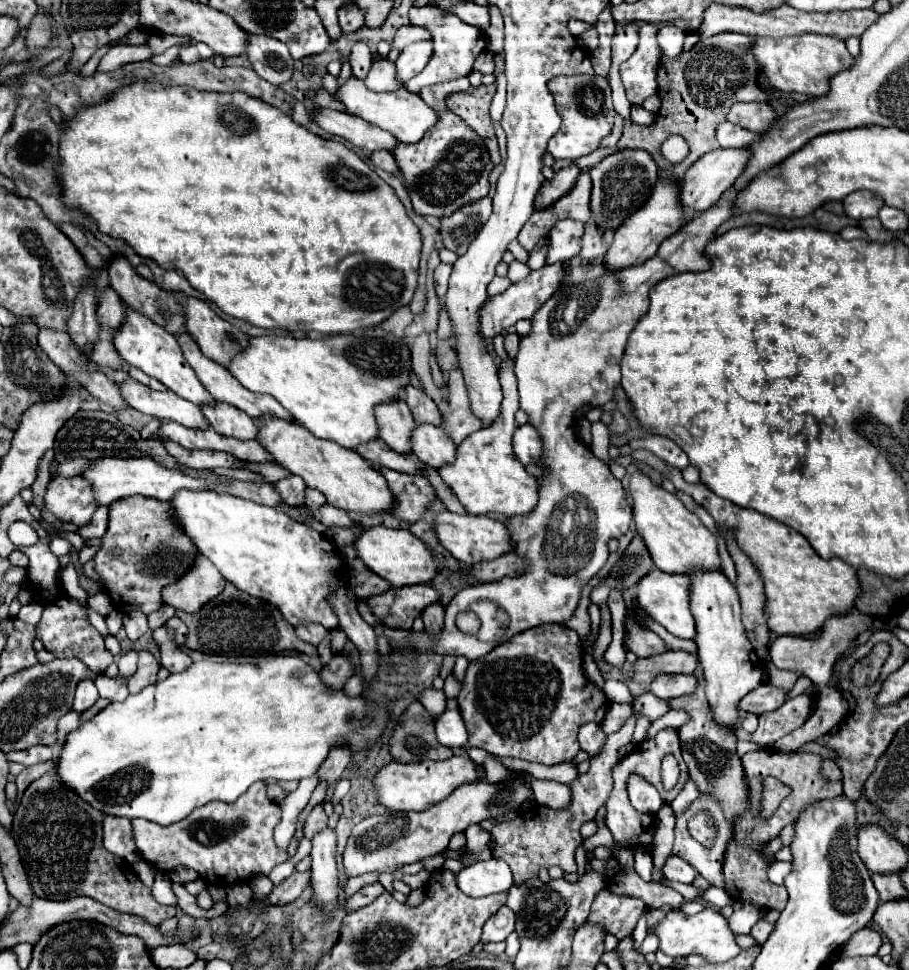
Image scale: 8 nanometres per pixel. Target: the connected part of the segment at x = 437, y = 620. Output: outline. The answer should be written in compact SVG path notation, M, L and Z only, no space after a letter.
M442 603L428 605L424 609L424 613L422 613L422 619L424 619L424 625L426 625L428 631L430 629L432 631L438 631L442 627L442 623L444 623L444 605Z

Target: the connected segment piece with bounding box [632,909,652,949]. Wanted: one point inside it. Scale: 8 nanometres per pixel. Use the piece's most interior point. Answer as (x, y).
(641, 931)

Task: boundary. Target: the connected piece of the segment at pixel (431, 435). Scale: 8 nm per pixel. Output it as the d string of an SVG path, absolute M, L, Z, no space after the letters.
M420 423L412 429L410 437L412 453L430 467L440 467L444 463L450 463L456 455L456 445L448 439L448 435L428 423Z

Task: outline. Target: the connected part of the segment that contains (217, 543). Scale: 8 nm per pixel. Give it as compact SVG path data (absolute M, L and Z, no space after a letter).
M180 489L170 501L172 523L184 529L184 535L196 549L208 557L222 577L252 597L264 599L280 609L292 625L314 621L326 629L338 627L338 617L326 603L328 575L344 567L336 547L330 541L272 507L258 505L230 493Z

